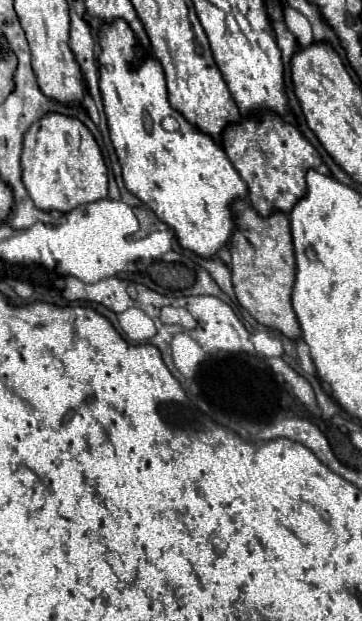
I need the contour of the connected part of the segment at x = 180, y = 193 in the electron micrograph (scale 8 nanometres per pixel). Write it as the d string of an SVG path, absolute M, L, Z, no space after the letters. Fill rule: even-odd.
M117 19L117 21L111 21L109 25L101 25L99 43L103 49L103 53L99 55L99 61L101 61L99 87L103 95L111 141L117 151L119 163L123 167L125 187L145 205L149 205L149 209L175 231L175 239L179 241L181 249L193 251L203 259L217 257L217 251L229 245L231 235L235 231L235 217L231 211L231 203L239 199L247 199L245 181L239 177L239 173L231 165L223 147L219 147L209 135L193 129L193 125L189 125L181 117L181 113L171 109L167 99L165 77L159 61L143 53L143 49L137 45L137 39L133 37L133 31L125 21ZM137 59L141 59L143 63L135 69L133 61ZM143 113L149 113L153 119L151 133L145 133L143 129Z

